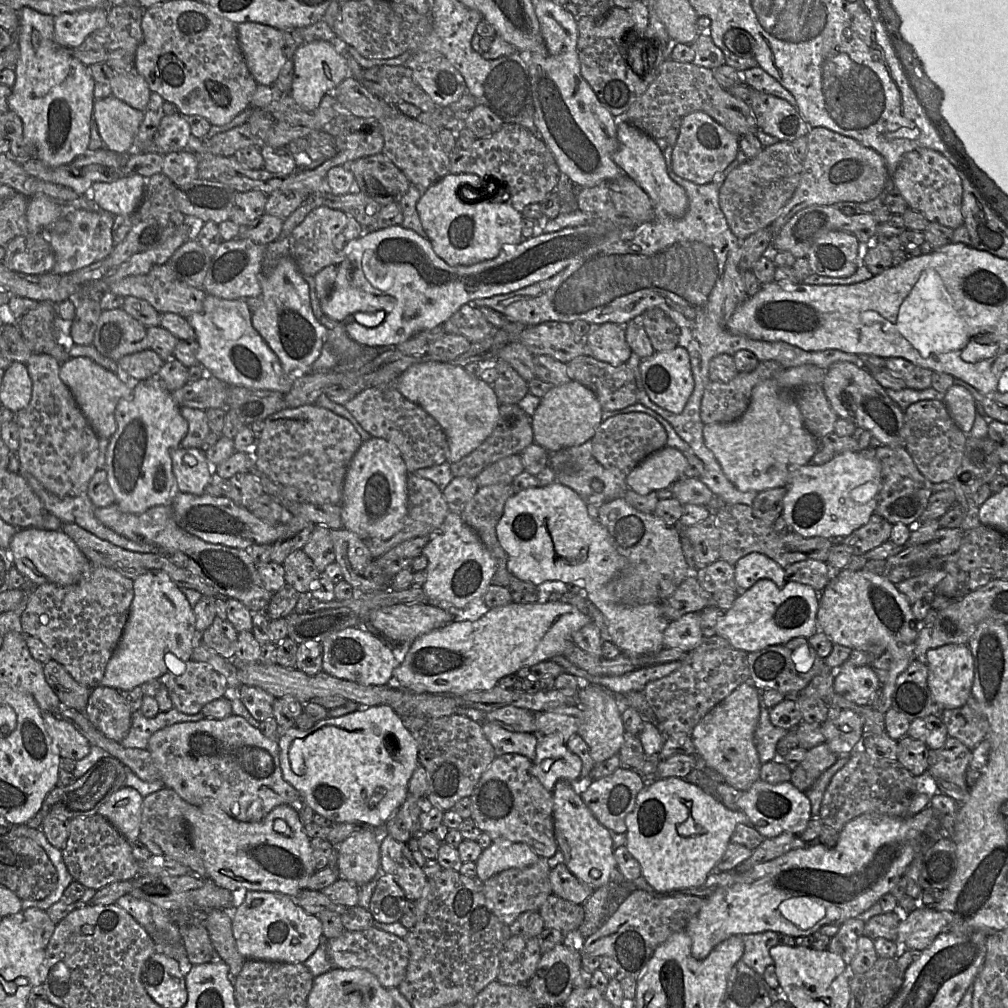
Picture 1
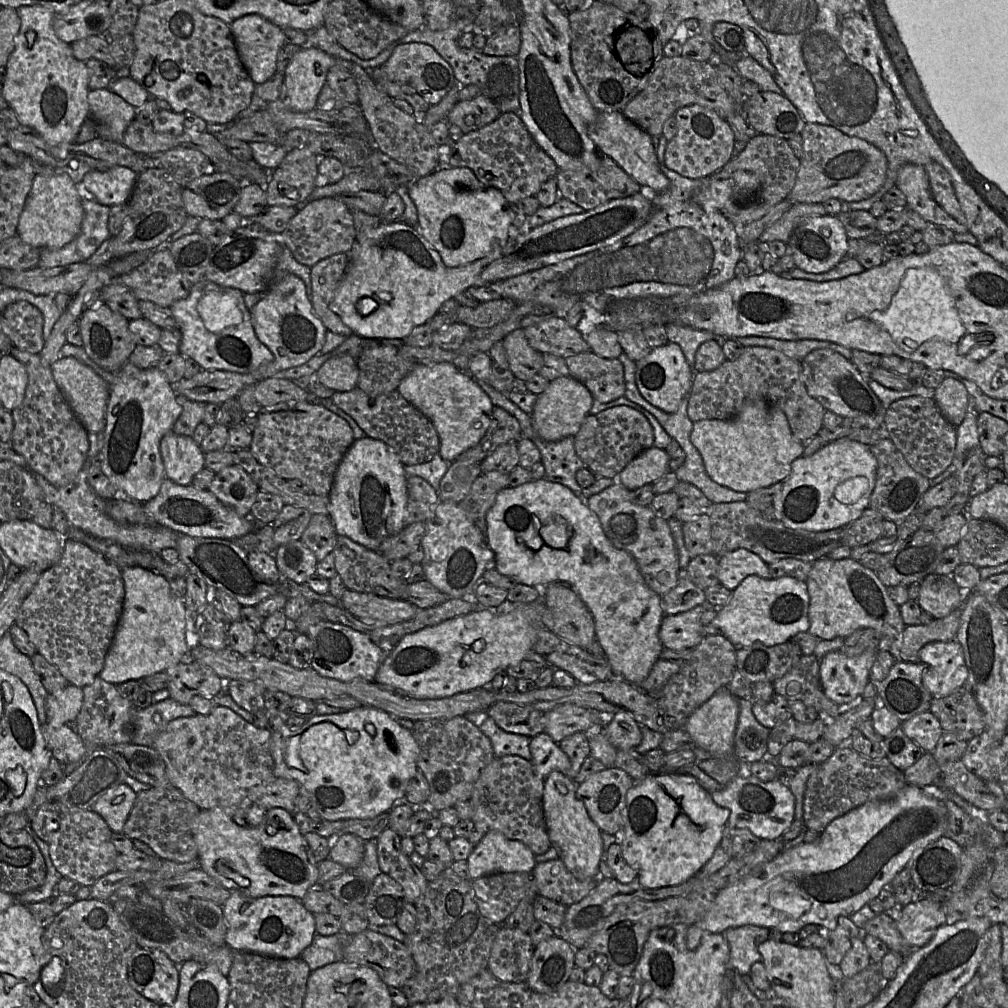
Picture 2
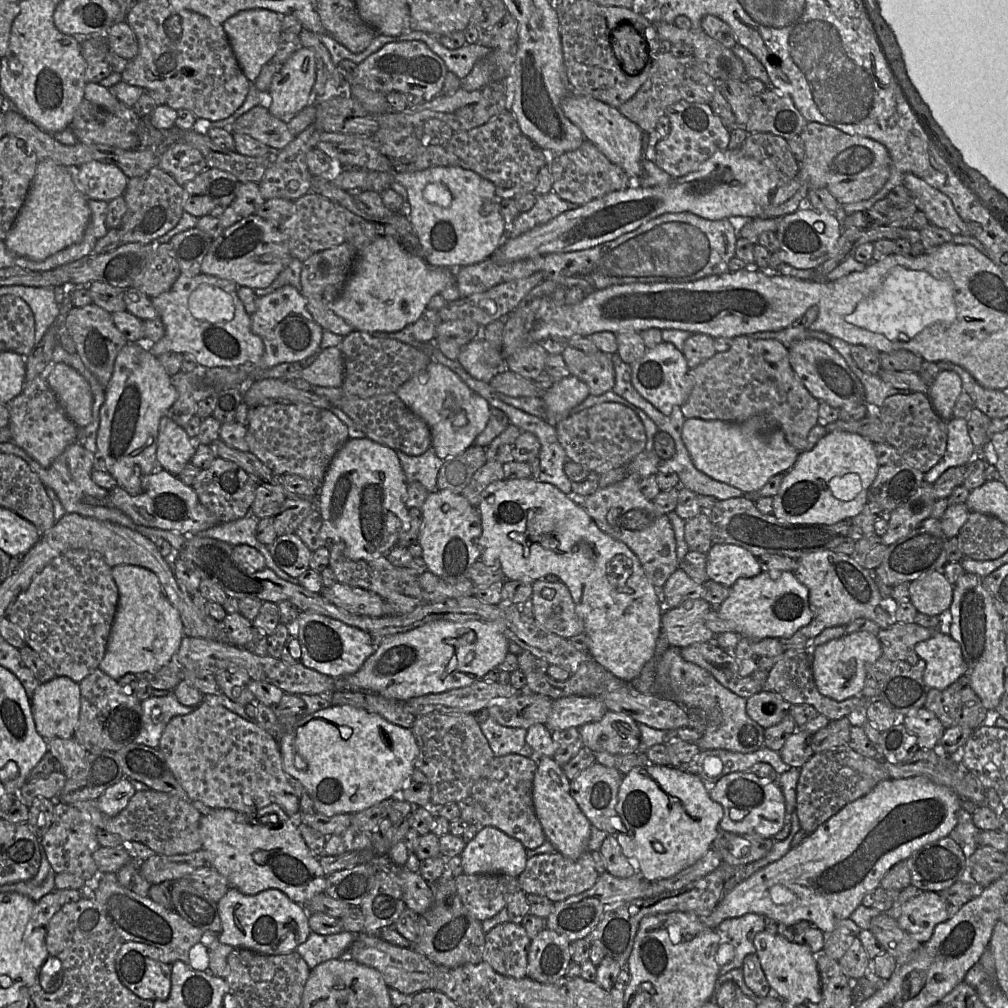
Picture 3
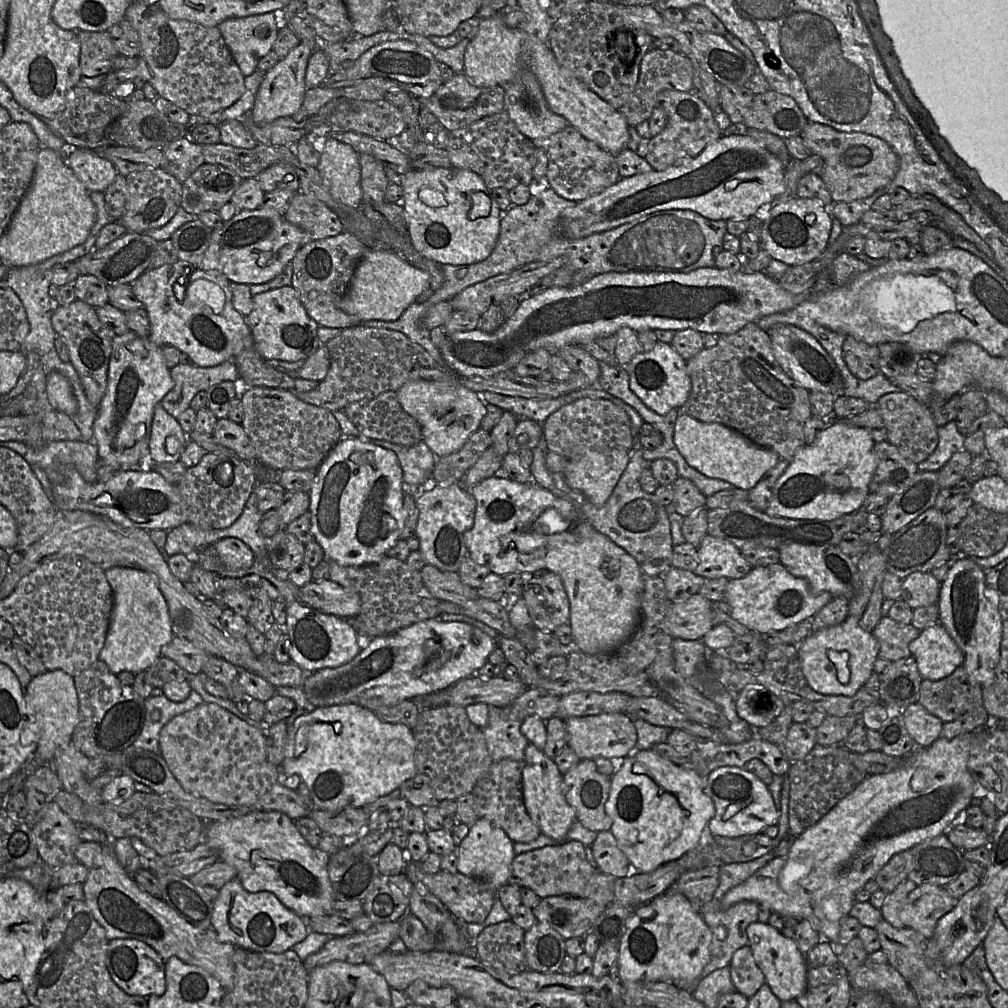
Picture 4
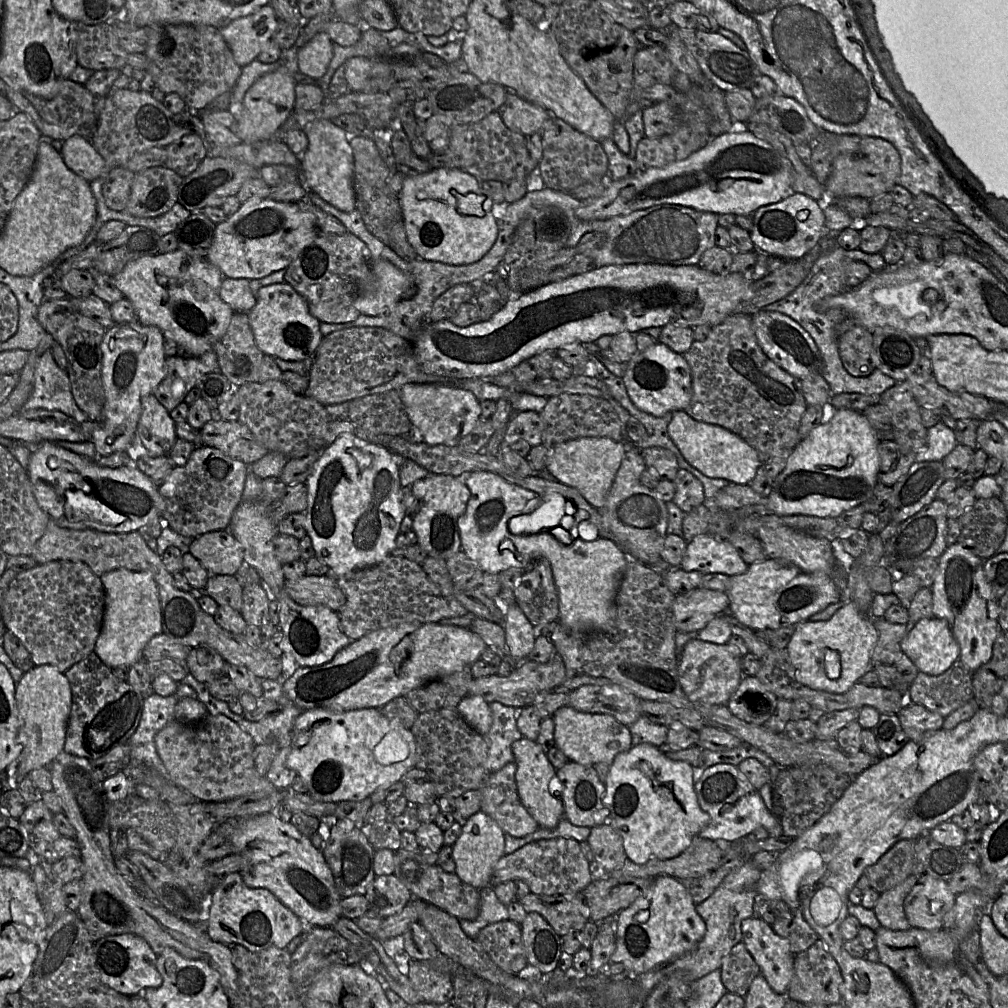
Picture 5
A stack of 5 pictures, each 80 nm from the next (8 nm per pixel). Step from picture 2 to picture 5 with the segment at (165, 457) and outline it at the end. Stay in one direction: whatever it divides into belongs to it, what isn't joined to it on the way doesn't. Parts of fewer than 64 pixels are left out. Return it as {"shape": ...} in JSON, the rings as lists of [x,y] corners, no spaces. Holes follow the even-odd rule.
{"shape":[[[147,395],[141,401],[141,416],[133,445],[128,449],[132,460],[148,455],[168,457],[176,440],[176,422],[155,396]]]}

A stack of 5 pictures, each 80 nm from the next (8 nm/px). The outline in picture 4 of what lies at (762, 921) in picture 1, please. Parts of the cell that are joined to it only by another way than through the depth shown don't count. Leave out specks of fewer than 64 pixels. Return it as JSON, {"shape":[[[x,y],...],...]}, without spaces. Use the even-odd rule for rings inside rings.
{"shape":[[[976,732],[965,733],[952,739],[940,737],[928,747],[916,747],[915,751],[911,755],[907,756],[903,764],[896,770],[887,773],[871,774],[866,776],[866,778],[856,787],[853,792],[838,802],[837,805],[835,805],[824,817],[822,817],[821,820],[798,835],[787,854],[774,858],[766,866],[749,877],[746,881],[730,889],[722,899],[721,909],[726,910],[732,905],[741,901],[754,901],[758,904],[764,904],[767,905],[771,911],[781,915],[808,919],[813,928],[820,934],[821,941],[822,937],[825,937],[832,944],[837,944],[840,933],[840,924],[845,917],[849,916],[853,904],[855,903],[855,895],[857,891],[862,889],[870,879],[874,879],[877,873],[895,854],[911,849],[925,840],[945,834],[946,831],[953,824],[955,824],[955,819],[957,818],[959,812],[966,809],[970,805],[974,792],[980,792],[967,766],[969,751],[975,734]]]}

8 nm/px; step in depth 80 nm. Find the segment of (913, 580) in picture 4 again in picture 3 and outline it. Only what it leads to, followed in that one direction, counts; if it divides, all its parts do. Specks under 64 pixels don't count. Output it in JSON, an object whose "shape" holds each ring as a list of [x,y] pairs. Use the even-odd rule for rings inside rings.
{"shape":[[[942,571],[929,572],[909,583],[910,602],[918,612],[942,616],[953,600],[953,585]]]}

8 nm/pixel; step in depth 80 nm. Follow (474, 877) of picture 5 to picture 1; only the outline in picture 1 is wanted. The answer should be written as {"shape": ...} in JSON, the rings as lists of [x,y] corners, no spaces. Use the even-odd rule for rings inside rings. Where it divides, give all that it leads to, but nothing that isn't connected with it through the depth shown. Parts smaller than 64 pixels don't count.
{"shape":[[[494,839],[489,847],[484,849],[475,862],[476,876],[482,882],[500,873],[501,871],[511,868],[524,868],[535,864],[539,860],[534,851],[524,843],[515,843],[506,839]]]}

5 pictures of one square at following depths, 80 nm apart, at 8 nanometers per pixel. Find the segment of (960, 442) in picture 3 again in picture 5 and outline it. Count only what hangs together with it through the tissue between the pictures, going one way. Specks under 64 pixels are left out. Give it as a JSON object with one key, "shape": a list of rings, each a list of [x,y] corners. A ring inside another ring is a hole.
{"shape":[[[939,422],[928,429],[927,444],[916,454],[915,460],[943,461],[957,445],[954,430]]]}

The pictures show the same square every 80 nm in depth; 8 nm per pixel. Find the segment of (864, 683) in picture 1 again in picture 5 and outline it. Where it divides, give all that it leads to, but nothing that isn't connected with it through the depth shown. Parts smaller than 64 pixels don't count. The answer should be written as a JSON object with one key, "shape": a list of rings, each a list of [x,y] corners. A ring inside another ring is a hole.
{"shape":[[[848,601],[830,619],[813,622],[809,619],[796,624],[791,640],[786,646],[797,679],[815,690],[845,693],[863,675],[872,669],[871,655],[878,641],[874,619]]]}

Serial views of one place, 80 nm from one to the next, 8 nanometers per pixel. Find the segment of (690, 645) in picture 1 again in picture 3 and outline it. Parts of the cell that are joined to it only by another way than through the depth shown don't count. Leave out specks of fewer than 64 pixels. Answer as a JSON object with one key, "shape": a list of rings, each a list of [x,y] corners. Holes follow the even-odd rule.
{"shape":[[[698,598],[687,600],[675,608],[664,609],[661,634],[670,646],[680,648],[713,641],[715,634],[705,624],[705,615],[710,608],[706,600]]]}

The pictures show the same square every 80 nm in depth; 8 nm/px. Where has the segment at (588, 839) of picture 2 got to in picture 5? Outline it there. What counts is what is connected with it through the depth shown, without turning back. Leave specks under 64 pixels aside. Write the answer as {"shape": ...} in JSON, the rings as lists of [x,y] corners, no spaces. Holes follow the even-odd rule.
{"shape":[[[522,737],[512,744],[512,751],[515,759],[514,762],[517,765],[515,775],[517,790],[523,806],[540,827],[547,829],[556,828],[559,821],[564,818],[564,807],[559,797],[559,792],[558,796],[556,795],[554,782],[556,769],[536,741]]]}

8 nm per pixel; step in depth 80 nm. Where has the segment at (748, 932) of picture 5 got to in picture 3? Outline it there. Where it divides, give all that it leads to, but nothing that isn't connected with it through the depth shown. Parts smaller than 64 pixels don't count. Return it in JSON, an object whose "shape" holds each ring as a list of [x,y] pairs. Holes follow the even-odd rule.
{"shape":[[[766,930],[754,938],[756,954],[772,991],[784,1002],[794,1005],[819,1003],[822,1000],[821,981],[815,953],[804,945],[788,941],[781,935]]]}

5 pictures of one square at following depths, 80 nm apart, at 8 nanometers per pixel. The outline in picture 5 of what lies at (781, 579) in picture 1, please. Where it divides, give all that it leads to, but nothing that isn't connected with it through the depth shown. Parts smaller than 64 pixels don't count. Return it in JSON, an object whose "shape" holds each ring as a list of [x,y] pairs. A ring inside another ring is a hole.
{"shape":[[[700,534],[687,542],[680,568],[702,574],[723,573],[730,577],[744,574],[749,565],[726,539]]]}

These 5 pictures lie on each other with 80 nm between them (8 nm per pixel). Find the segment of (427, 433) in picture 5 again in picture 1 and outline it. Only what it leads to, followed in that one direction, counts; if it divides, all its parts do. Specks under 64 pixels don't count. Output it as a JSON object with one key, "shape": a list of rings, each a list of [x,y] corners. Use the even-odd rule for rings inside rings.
{"shape":[[[429,360],[414,364],[397,378],[396,387],[440,424],[449,444],[449,463],[478,448],[493,432],[499,418],[500,402],[492,385],[453,363]]]}

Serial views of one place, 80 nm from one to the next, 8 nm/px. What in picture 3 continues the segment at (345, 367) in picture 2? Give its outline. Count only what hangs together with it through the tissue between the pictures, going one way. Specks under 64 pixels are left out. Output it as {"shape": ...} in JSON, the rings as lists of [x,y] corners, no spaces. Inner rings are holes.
{"shape":[[[339,347],[320,350],[315,361],[298,375],[311,385],[341,387],[344,379],[344,358]]]}

